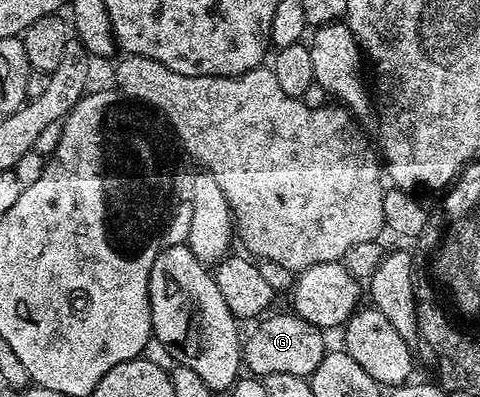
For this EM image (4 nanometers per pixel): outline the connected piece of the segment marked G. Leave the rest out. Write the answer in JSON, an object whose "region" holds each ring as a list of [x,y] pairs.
{"region":[[[294,313],[287,314],[269,314],[255,324],[257,327],[249,335],[247,332],[242,343],[242,363],[247,370],[248,367],[252,370],[249,372],[253,376],[267,377],[285,371],[291,375],[311,377],[314,369],[318,369],[318,365],[326,353],[325,332],[321,328],[315,327],[313,323],[299,319]]]}

